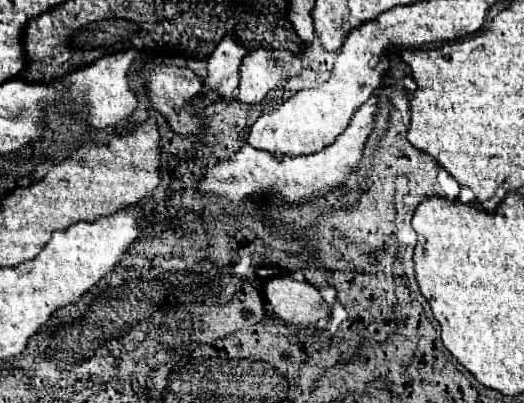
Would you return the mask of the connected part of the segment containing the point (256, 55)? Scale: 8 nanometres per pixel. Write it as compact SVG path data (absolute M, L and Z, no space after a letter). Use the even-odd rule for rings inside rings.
M254 50L240 64L240 102L260 102L272 88L300 74L302 58L288 50Z

